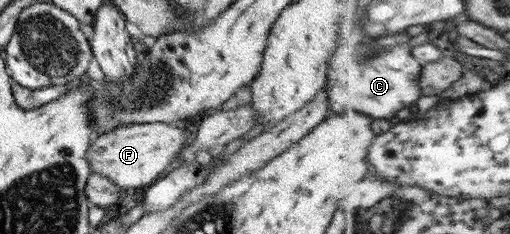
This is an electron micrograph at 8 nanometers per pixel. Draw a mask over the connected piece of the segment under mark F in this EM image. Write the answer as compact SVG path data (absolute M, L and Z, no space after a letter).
M170 123L125 124L93 137L85 159L90 172L111 180L122 191L145 188L172 167L185 142L184 127Z

